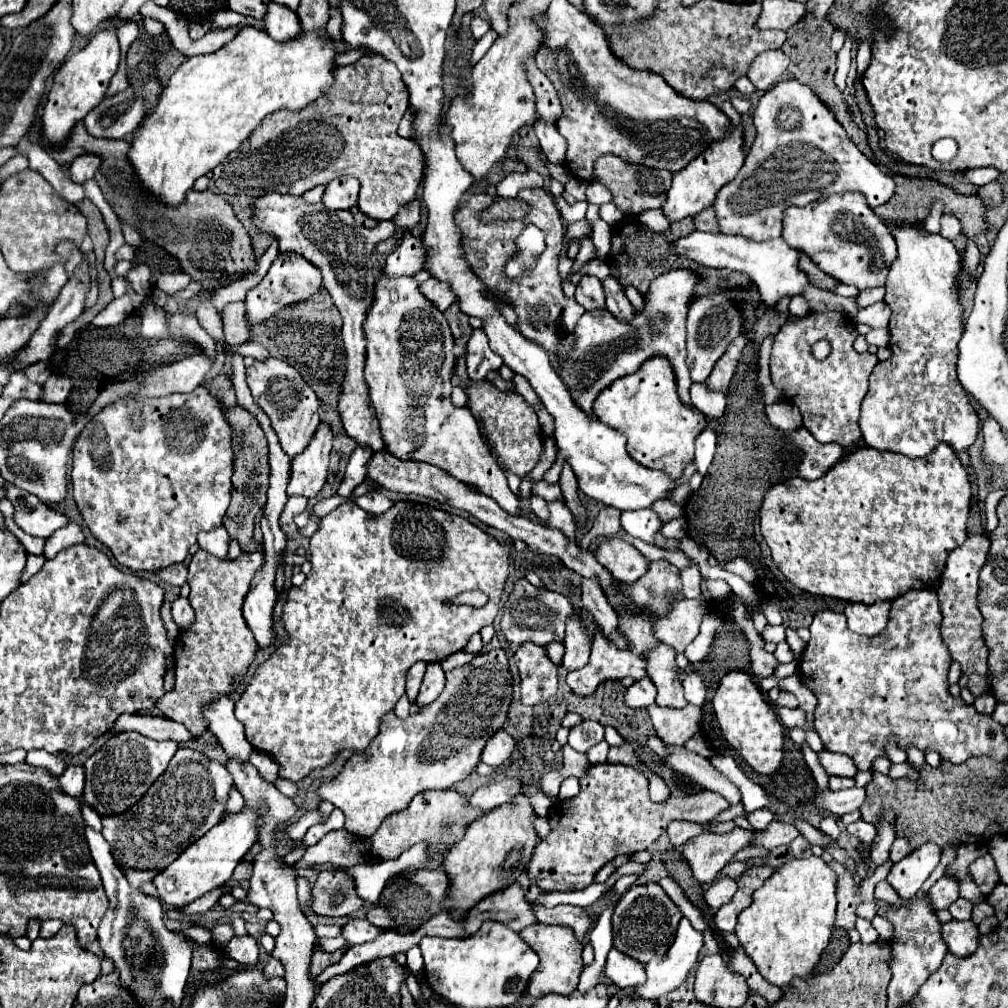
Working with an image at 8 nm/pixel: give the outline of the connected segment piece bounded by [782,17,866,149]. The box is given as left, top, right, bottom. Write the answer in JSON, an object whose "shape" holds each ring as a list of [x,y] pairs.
{"shape":[[[802,17],[798,23],[794,23],[788,29],[788,39],[782,45],[782,51],[790,57],[790,65],[788,71],[800,81],[806,83],[810,89],[814,89],[818,93],[818,97],[822,97],[822,101],[826,101],[826,105],[830,105],[830,109],[834,111],[834,115],[838,117],[838,121],[844,125],[844,129],[848,131],[850,139],[858,145],[860,149],[860,139],[866,139],[866,133],[860,131],[860,127],[856,127],[856,123],[850,119],[850,105],[846,103],[842,91],[836,87],[834,83],[834,73],[836,73],[836,55],[830,49],[830,37],[834,33],[834,25],[828,19],[808,19]]]}

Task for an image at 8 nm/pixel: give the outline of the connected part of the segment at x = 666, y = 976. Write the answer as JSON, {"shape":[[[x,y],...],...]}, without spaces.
{"shape":[[[684,917],[680,921],[680,925],[678,925],[676,939],[670,945],[670,949],[660,959],[654,959],[654,961],[646,963],[646,975],[648,975],[648,979],[646,979],[646,983],[638,985],[638,989],[634,989],[634,993],[640,995],[640,997],[644,997],[644,999],[656,999],[656,997],[662,997],[662,995],[678,989],[686,981],[686,977],[690,975],[692,967],[698,963],[702,947],[704,947],[704,935],[702,935],[702,931],[696,931],[692,927],[692,923]]]}

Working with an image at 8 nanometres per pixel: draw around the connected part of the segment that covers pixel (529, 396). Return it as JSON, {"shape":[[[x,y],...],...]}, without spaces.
{"shape":[[[514,375],[514,377],[512,377],[512,383],[514,383],[514,389],[516,389],[530,405],[534,405],[534,409],[538,411],[540,401],[538,401],[538,395],[534,393],[534,389],[530,387],[530,383],[528,383],[522,375]]]}

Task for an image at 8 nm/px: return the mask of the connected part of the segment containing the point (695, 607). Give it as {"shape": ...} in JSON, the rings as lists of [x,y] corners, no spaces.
{"shape":[[[704,597],[682,599],[674,603],[670,615],[656,621],[654,635],[656,639],[672,647],[676,653],[682,653],[682,649],[686,649],[692,643],[692,639],[698,635],[698,627],[704,613],[706,613]]]}

